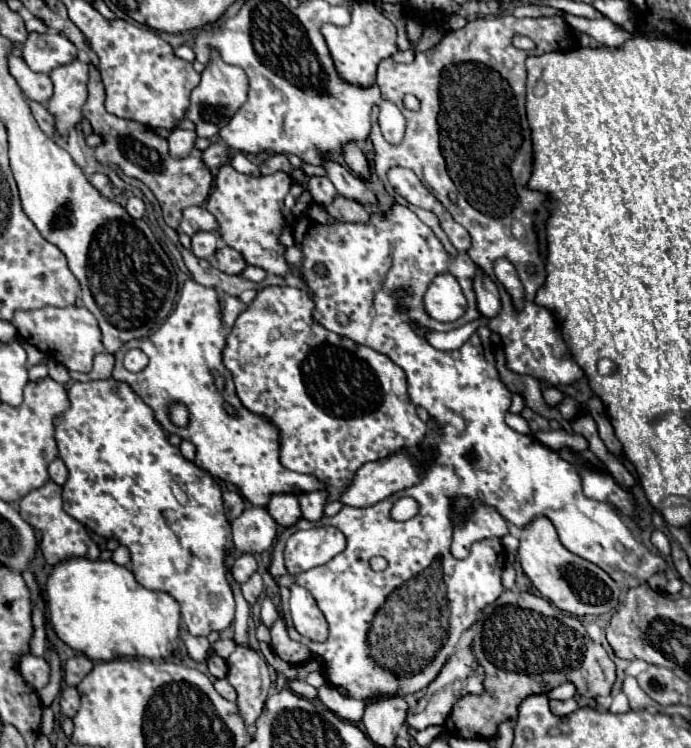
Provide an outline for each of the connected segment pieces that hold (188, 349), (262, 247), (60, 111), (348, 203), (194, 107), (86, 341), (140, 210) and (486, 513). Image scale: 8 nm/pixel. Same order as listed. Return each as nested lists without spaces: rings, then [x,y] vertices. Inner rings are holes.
[[[190,278],[184,282],[176,308],[162,328],[144,340],[126,342],[116,352],[112,374],[116,380],[132,386],[132,390],[154,410],[156,420],[168,434],[178,434],[184,440],[188,438],[196,446],[194,464],[198,468],[218,480],[238,486],[244,498],[254,506],[266,506],[274,494],[296,494],[296,490],[314,492],[324,488],[324,484],[308,474],[290,472],[280,464],[278,430],[266,418],[246,410],[234,392],[232,376],[222,364],[224,342],[218,340],[226,340],[238,314],[244,310],[246,304],[240,298],[216,292],[214,288],[206,288]],[[130,348],[140,348],[148,354],[150,362],[142,372],[132,374],[122,366],[122,358]],[[212,370],[222,374],[224,390],[216,388]],[[170,404],[184,404],[188,408],[188,426],[180,428],[170,422]],[[224,404],[232,404],[238,414],[230,416],[224,410]]]
[[[224,164],[220,166],[218,170],[218,176],[214,180],[214,190],[210,192],[208,200],[206,200],[206,210],[216,218],[218,222],[218,232],[220,232],[220,238],[234,250],[238,250],[246,264],[252,264],[252,266],[258,266],[258,268],[264,268],[266,272],[270,274],[276,274],[276,276],[286,276],[286,270],[292,268],[286,264],[284,260],[284,246],[280,246],[278,242],[278,236],[284,228],[284,216],[282,216],[282,204],[284,204],[284,196],[288,194],[292,186],[292,178],[286,174],[286,172],[274,172],[274,174],[268,174],[268,176],[246,176],[246,174],[240,174],[236,172],[230,164]]]
[[[74,60],[68,66],[60,66],[50,72],[54,94],[46,104],[46,110],[56,118],[56,136],[66,140],[76,124],[82,120],[82,106],[86,102],[88,64]]]
[[[336,196],[334,202],[332,202],[332,208],[328,208],[328,212],[334,216],[334,218],[340,218],[340,220],[346,220],[346,222],[368,222],[368,212],[366,208],[356,202],[356,200],[350,200],[350,198],[344,198],[344,196]]]
[[[212,50],[210,54],[212,54],[212,58],[210,58],[206,70],[202,72],[202,82],[192,90],[190,106],[184,116],[190,122],[194,122],[196,134],[202,138],[216,136],[220,132],[220,128],[224,128],[228,124],[230,110],[234,114],[246,102],[246,94],[248,94],[248,78],[246,78],[244,70],[222,62],[222,58],[218,56],[218,50]]]
[[[44,306],[38,310],[16,310],[12,318],[14,328],[18,330],[18,336],[26,340],[28,344],[36,346],[44,354],[48,354],[52,360],[64,364],[70,370],[78,370],[88,374],[92,370],[94,356],[98,352],[104,352],[102,346],[102,334],[96,322],[96,316],[84,308],[84,306]]]
[[[130,198],[126,204],[126,212],[132,218],[142,218],[144,216],[144,202],[140,198]]]
[[[478,506],[462,528],[454,530],[452,554],[456,558],[466,558],[474,542],[486,538],[502,538],[508,534],[508,522],[488,506]]]

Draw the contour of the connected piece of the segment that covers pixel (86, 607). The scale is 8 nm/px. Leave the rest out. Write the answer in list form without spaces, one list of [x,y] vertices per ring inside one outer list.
[[[82,558],[58,564],[46,584],[52,626],[62,642],[90,660],[144,656],[168,660],[178,650],[180,604],[166,592],[140,586],[134,574],[112,560],[88,562]]]

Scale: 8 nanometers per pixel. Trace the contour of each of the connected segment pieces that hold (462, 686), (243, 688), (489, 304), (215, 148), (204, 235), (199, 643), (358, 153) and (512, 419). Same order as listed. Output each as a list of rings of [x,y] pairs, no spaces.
[[[470,646],[458,650],[458,654],[454,658],[450,658],[444,668],[440,670],[440,674],[436,676],[434,682],[430,682],[426,694],[416,702],[416,706],[412,710],[408,710],[408,716],[406,716],[406,726],[414,728],[414,730],[424,730],[428,726],[442,726],[444,720],[448,718],[452,706],[456,704],[456,700],[464,694],[480,694],[480,690],[484,690],[482,686],[482,680],[484,680],[484,670],[482,666],[476,662],[476,658],[472,658],[472,652],[470,652]]]
[[[236,644],[236,650],[228,656],[228,682],[234,686],[238,700],[238,712],[244,724],[254,726],[262,714],[264,702],[270,692],[270,676],[264,656],[246,644]]]
[[[476,274],[474,294],[482,316],[496,316],[500,312],[500,296],[496,284],[486,274]]]
[[[210,144],[204,154],[202,154],[202,162],[208,166],[208,168],[218,168],[220,164],[224,164],[228,160],[228,152],[224,146],[220,144]]]
[[[196,232],[192,236],[192,252],[198,258],[210,258],[216,252],[216,232]]]
[[[184,634],[182,636],[186,648],[188,648],[188,654],[194,658],[194,660],[204,660],[208,656],[208,648],[210,648],[210,642],[206,638],[196,638],[196,636],[190,636],[190,634]]]
[[[346,142],[342,146],[342,152],[344,152],[344,160],[352,168],[352,172],[356,172],[362,178],[368,178],[368,162],[366,162],[366,156],[362,154],[362,150],[358,148],[358,144]]]
[[[506,414],[506,424],[512,428],[512,430],[516,430],[516,432],[520,432],[520,434],[532,434],[530,432],[530,428],[528,428],[528,422],[520,416],[520,414]]]

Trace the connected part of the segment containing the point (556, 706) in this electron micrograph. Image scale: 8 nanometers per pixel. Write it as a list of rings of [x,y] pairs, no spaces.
[[[574,698],[568,700],[550,700],[549,706],[551,712],[556,716],[568,716],[570,712],[574,712],[578,708]]]

